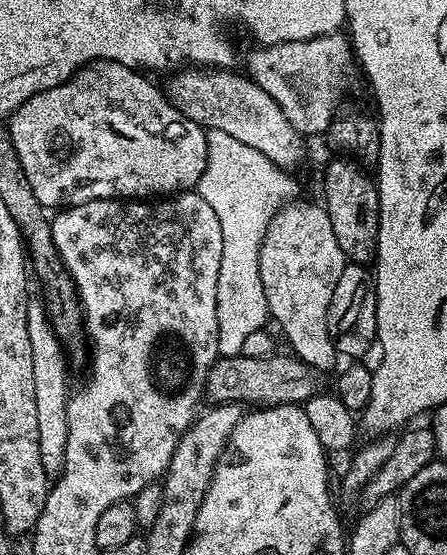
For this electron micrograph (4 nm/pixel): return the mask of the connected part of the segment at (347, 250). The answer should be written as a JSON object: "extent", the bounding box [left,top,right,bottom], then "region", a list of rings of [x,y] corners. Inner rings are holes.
{"extent":[324,156,380,264],"region":[[[344,156],[332,161],[324,172],[324,207],[339,249],[351,263],[368,264],[376,252],[380,225],[380,193],[375,179],[355,159]]]}

